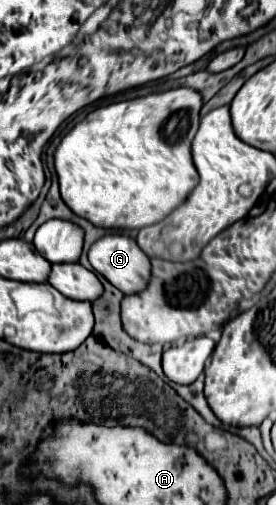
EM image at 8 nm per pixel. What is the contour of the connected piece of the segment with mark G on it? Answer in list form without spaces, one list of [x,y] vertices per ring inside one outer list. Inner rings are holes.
[[[109,234],[97,240],[89,250],[89,262],[95,268],[95,272],[103,274],[115,288],[119,288],[123,294],[137,294],[139,290],[145,290],[151,280],[151,260],[149,256],[137,246],[137,242],[123,234]]]

